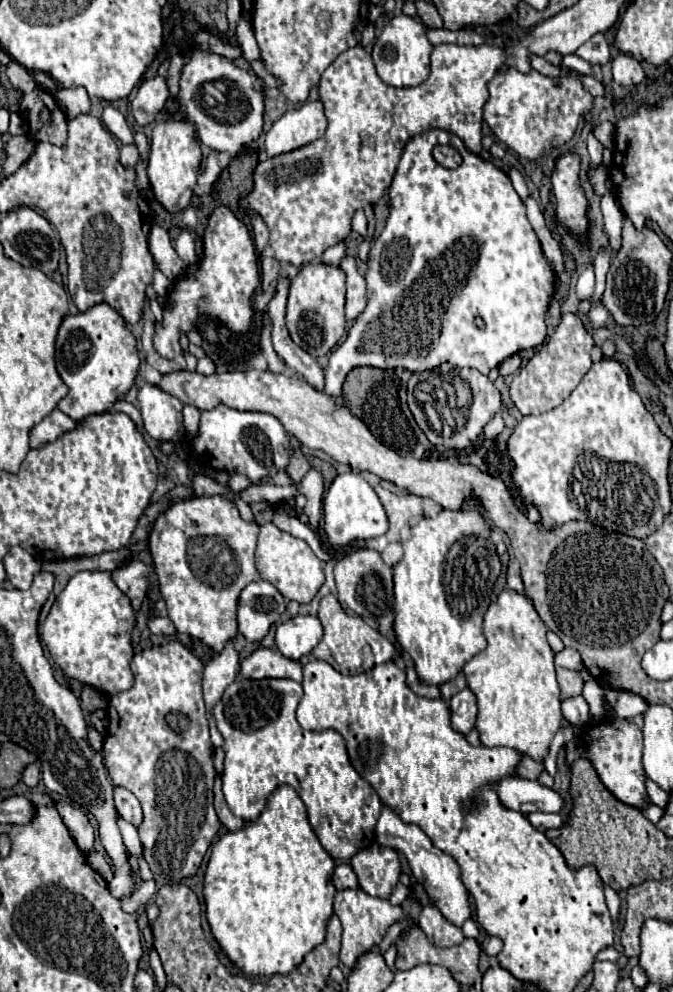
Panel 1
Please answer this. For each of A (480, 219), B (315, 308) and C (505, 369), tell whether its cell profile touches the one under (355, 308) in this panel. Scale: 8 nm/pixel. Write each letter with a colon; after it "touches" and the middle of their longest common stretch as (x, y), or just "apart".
A: touches (366, 300)
B: touches (345, 294)
C: apart

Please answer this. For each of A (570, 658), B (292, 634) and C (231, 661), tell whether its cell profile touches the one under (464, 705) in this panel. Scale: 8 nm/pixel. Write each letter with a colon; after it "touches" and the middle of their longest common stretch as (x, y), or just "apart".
A: apart
B: apart
C: apart

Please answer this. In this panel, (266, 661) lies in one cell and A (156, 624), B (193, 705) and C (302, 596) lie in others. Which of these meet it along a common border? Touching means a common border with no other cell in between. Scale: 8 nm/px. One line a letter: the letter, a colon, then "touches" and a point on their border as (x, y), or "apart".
A: apart
B: apart
C: apart

